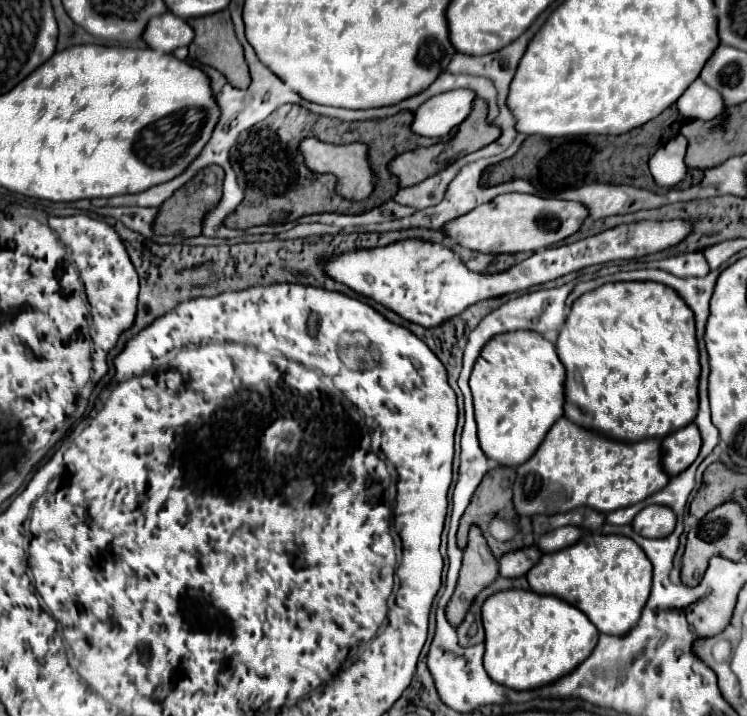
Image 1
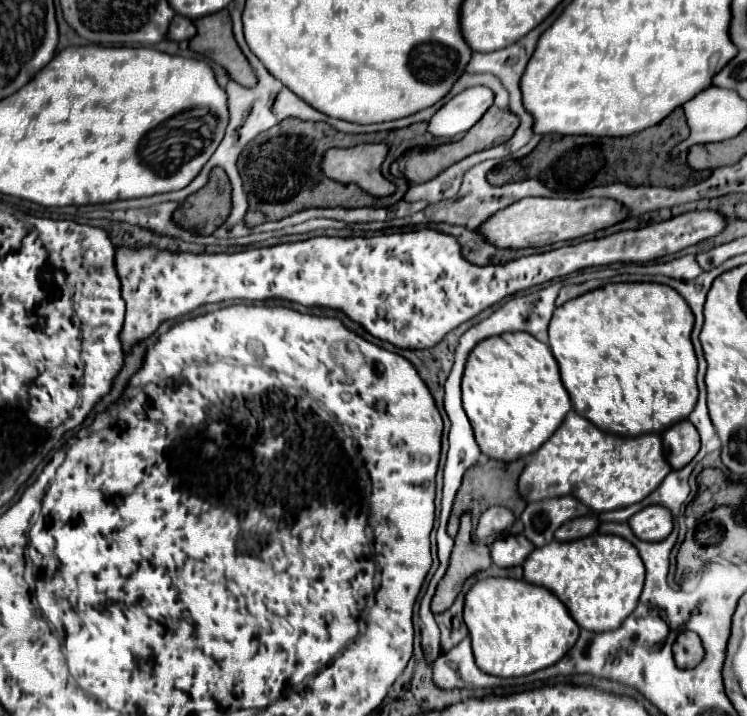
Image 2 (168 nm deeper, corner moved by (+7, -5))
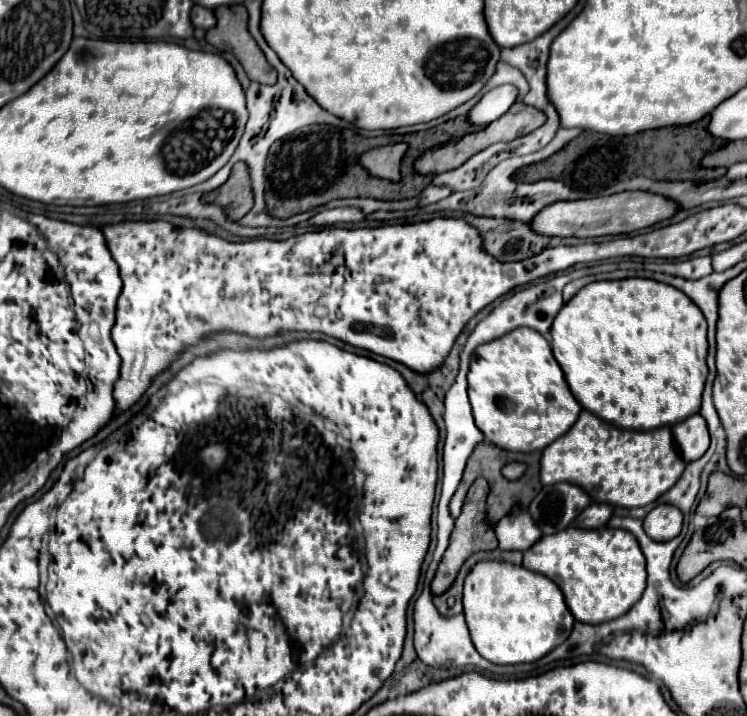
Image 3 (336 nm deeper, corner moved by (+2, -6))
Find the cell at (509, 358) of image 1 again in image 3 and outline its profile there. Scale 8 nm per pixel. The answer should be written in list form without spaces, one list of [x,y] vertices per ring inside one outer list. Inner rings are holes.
[[[517,328],[475,348],[467,378],[477,428],[485,434],[487,442],[505,450],[543,450],[563,436],[581,412],[551,352],[551,344],[531,328]]]

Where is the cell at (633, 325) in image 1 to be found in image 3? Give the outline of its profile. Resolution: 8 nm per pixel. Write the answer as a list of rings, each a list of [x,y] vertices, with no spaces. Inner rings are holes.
[[[625,278],[625,280],[603,280],[603,282],[591,282],[585,288],[581,288],[569,302],[563,304],[563,308],[559,310],[553,326],[551,326],[551,348],[553,354],[561,366],[561,370],[565,372],[567,384],[573,392],[573,396],[577,398],[577,402],[593,412],[595,416],[599,416],[605,422],[611,422],[619,428],[629,428],[629,430],[653,430],[653,428],[661,428],[661,426],[673,426],[679,420],[685,420],[687,416],[693,416],[699,412],[701,408],[701,394],[705,388],[705,380],[707,380],[707,322],[703,312],[693,304],[691,298],[687,298],[681,290],[667,286],[663,282],[657,280],[647,280],[647,278]]]

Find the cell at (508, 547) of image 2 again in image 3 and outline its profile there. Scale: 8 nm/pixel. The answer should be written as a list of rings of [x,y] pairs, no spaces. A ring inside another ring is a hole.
[[[515,506],[495,524],[495,534],[503,550],[527,550],[543,536],[539,528],[535,528],[535,520],[531,520],[527,508],[521,506]]]

